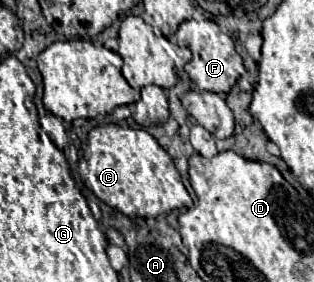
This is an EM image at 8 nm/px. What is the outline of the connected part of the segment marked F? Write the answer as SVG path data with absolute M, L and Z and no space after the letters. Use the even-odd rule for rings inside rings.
M185 20L179 24L175 38L177 38L179 46L187 46L193 52L193 58L185 64L185 70L197 90L227 94L231 90L231 86L237 82L237 78L245 72L243 60L235 52L235 44L233 44L231 36L223 34L213 20L199 20L199 22Z

